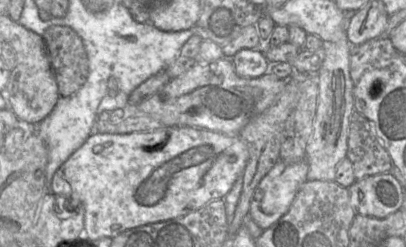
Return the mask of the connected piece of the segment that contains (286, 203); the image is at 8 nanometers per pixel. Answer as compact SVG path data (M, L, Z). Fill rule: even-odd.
M306 159L295 163L279 160L256 187L249 208L249 216L263 230L285 215L299 190L307 181Z

